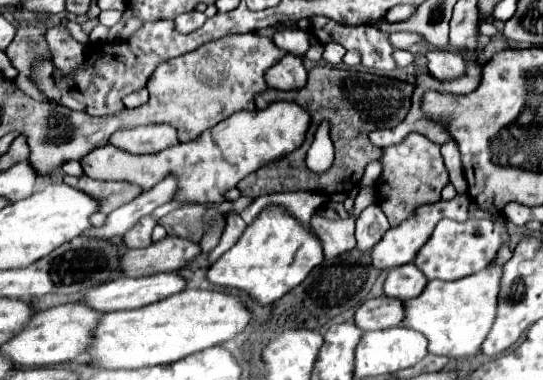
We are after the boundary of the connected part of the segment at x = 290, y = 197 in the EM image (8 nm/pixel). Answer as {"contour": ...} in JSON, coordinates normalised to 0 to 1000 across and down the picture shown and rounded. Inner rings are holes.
{"contour":[[[517,505],[517,511],[484,511],[473,516],[448,558],[444,574],[462,589],[481,553],[495,542],[521,542],[536,568],[565,589],[584,547],[591,547],[599,532],[606,532],[602,516],[580,511],[580,505]]]}

